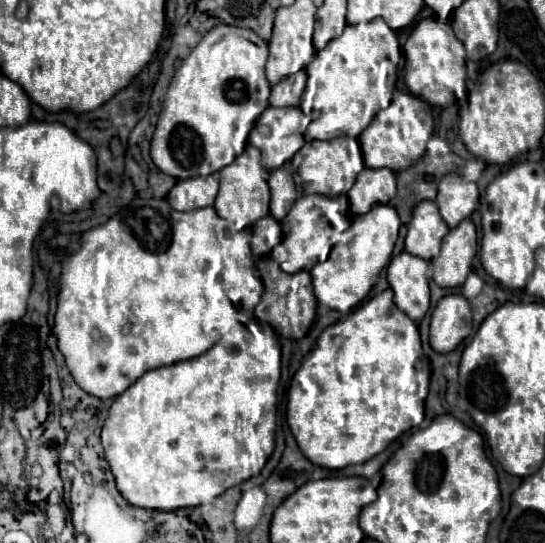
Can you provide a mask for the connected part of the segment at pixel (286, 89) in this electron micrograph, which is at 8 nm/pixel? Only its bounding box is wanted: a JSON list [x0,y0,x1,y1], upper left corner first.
[270,72,306,106]

